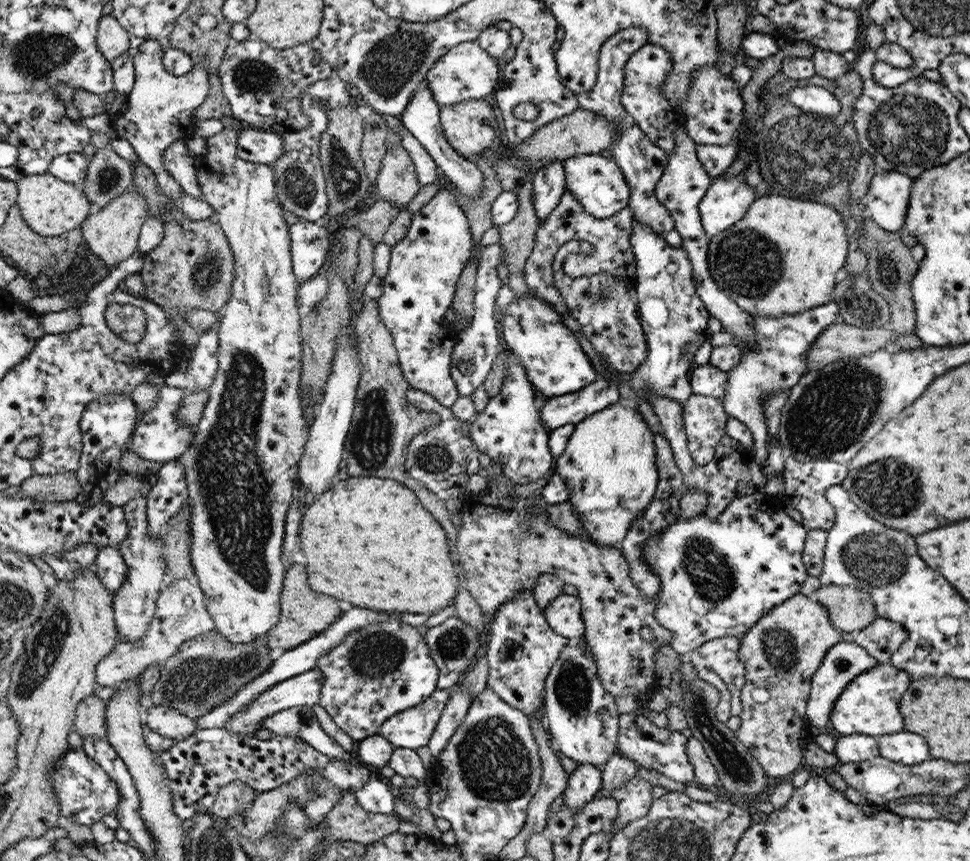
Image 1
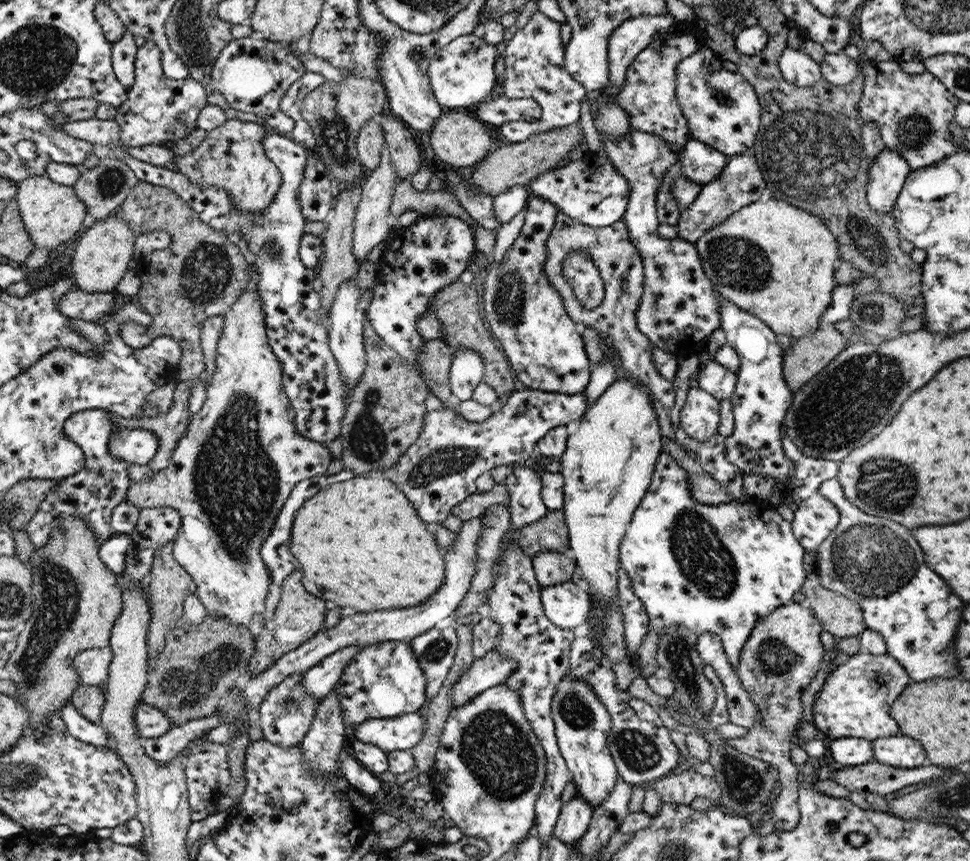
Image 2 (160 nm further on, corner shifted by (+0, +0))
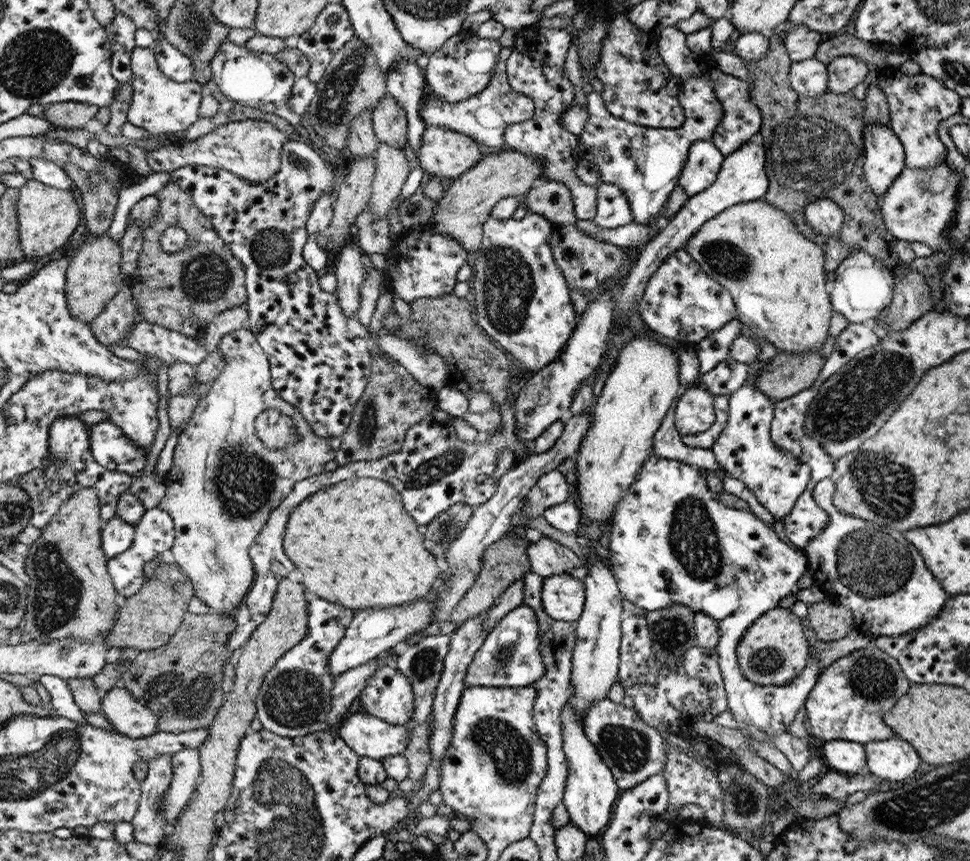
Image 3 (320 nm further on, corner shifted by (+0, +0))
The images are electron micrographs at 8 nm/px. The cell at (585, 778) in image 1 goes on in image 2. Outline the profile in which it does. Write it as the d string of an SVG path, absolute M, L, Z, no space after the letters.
M576 793L570 801L562 805L553 836L564 844L573 844L587 831L593 815L593 807Z

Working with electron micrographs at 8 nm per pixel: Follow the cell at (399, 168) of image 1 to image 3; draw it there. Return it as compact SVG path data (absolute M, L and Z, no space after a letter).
M390 94L384 95L372 114L377 140L381 144L388 144L392 148L404 151L408 142L409 123L406 112L398 100Z

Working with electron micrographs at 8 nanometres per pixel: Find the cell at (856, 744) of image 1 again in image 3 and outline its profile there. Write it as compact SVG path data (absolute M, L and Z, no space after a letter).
M848 740L825 741L824 758L834 771L846 774L861 774L866 770L866 753L863 744Z

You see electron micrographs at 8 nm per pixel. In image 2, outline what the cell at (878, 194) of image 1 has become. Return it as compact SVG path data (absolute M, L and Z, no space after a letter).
M882 148L875 156L874 164L867 173L867 201L878 212L892 213L893 208L906 180L910 175L910 166L896 151Z

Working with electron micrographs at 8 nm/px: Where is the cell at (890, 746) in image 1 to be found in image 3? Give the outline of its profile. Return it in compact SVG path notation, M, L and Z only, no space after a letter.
M900 738L872 741L864 745L866 771L881 780L904 780L922 764L916 750Z

